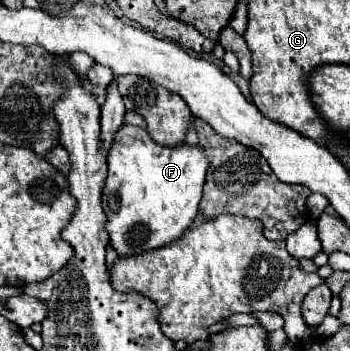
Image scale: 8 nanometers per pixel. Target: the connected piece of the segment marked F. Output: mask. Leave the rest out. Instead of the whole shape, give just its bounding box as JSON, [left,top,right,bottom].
[102,124,208,256]

